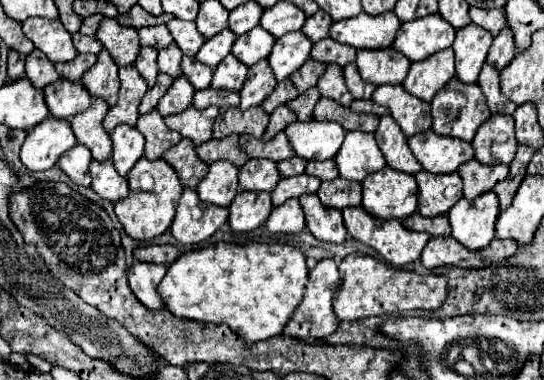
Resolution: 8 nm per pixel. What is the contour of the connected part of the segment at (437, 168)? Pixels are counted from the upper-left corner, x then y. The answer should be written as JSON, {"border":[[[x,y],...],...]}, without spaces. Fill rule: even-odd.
{"border":[[[429,130],[411,136],[407,142],[417,162],[431,174],[451,174],[473,158],[473,146],[469,142],[439,136]]]}

